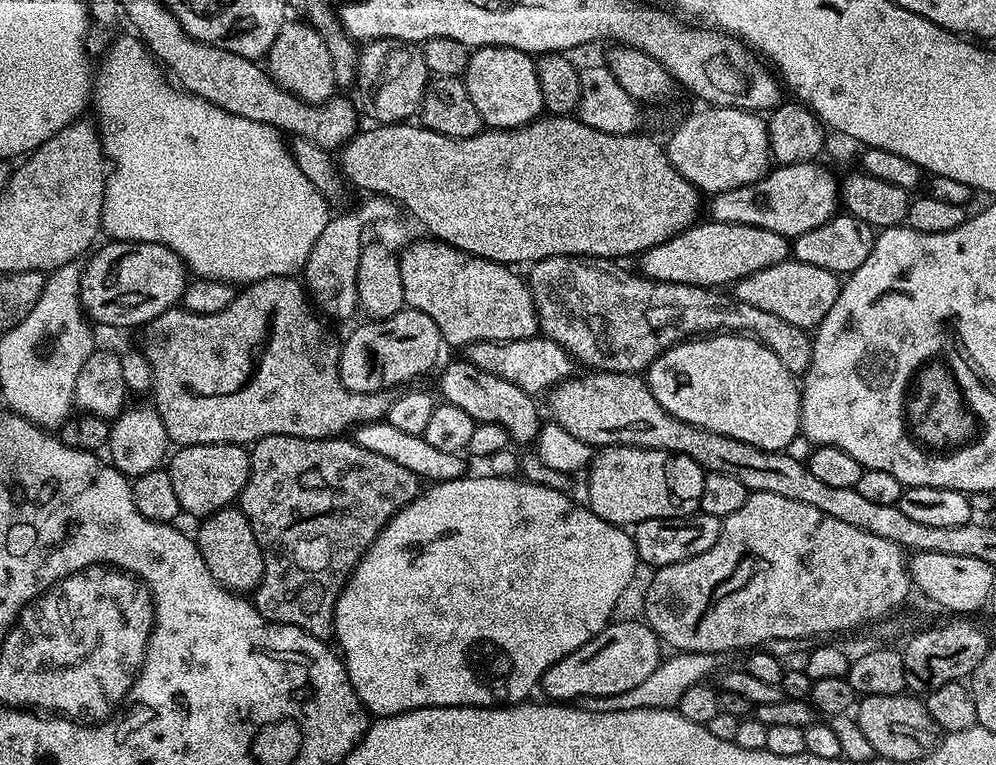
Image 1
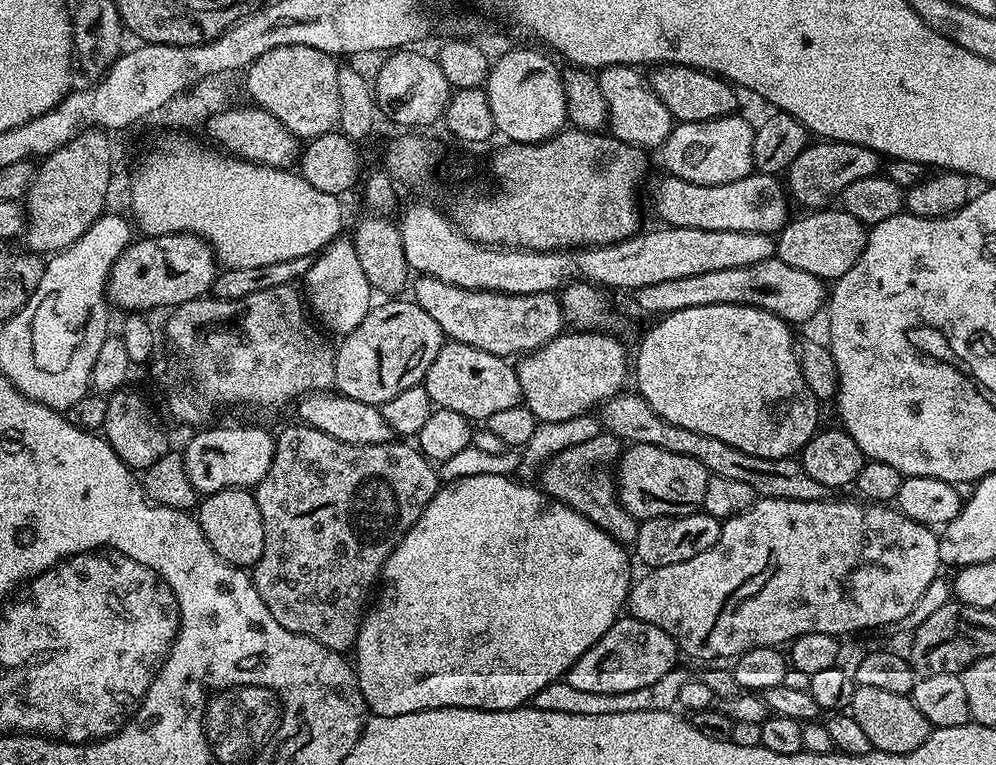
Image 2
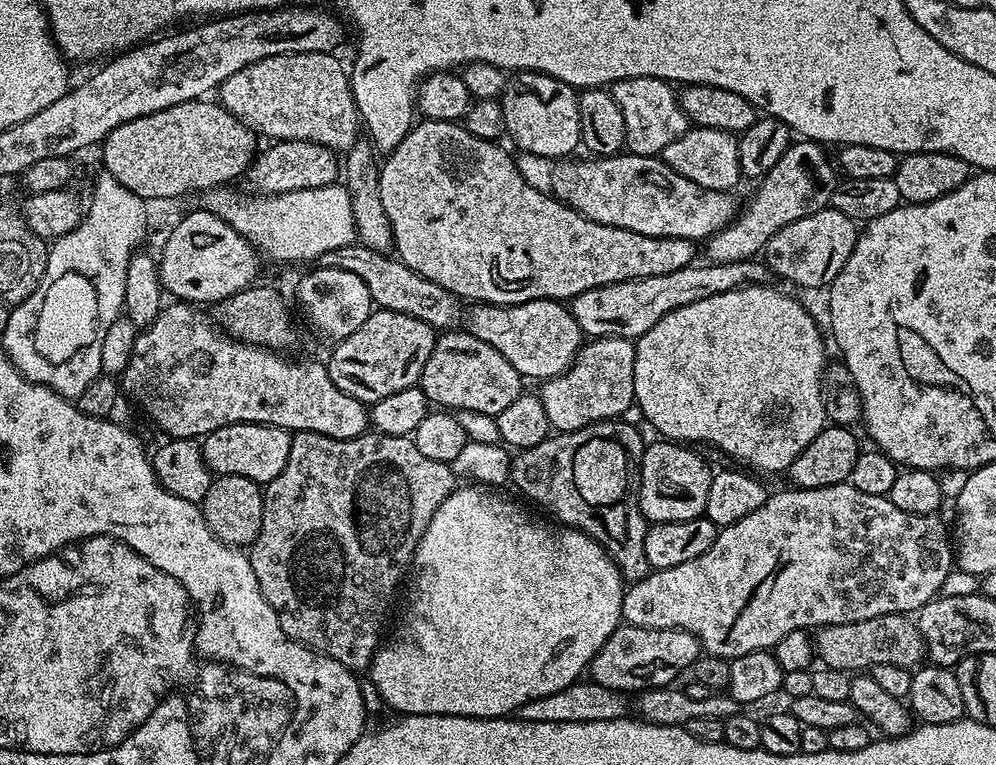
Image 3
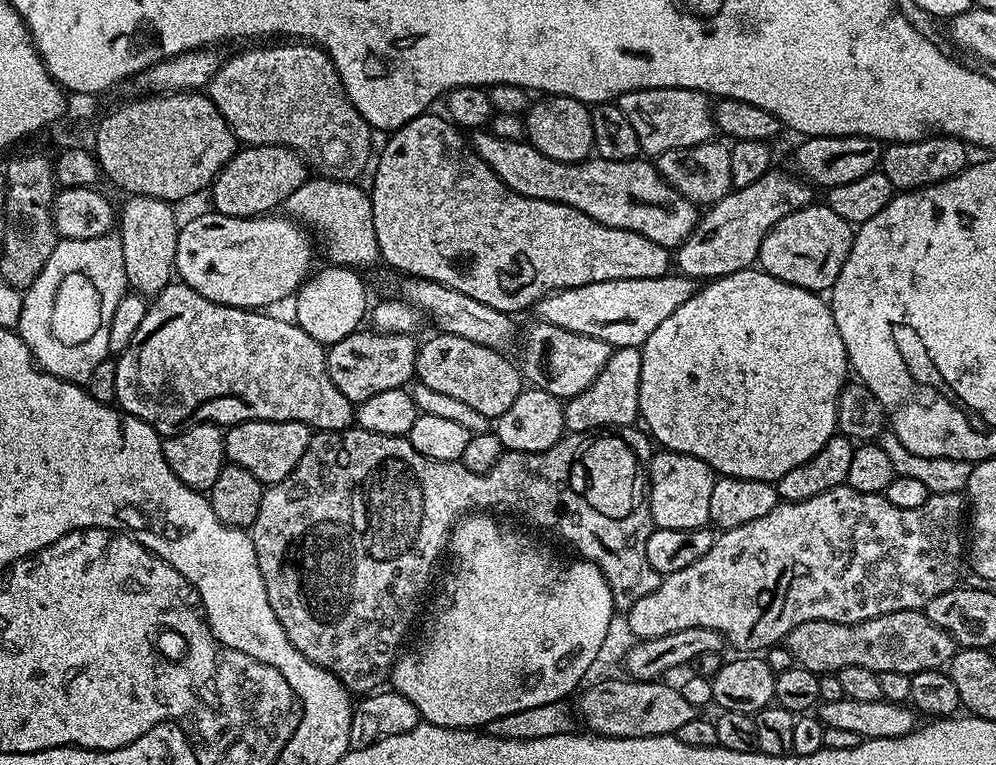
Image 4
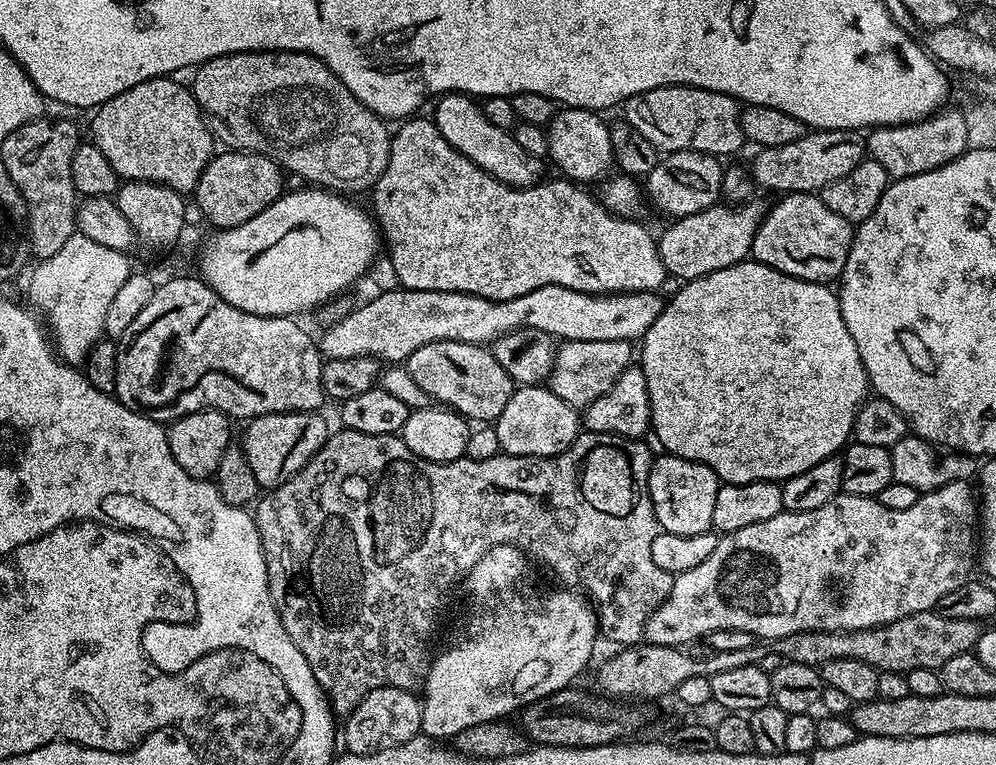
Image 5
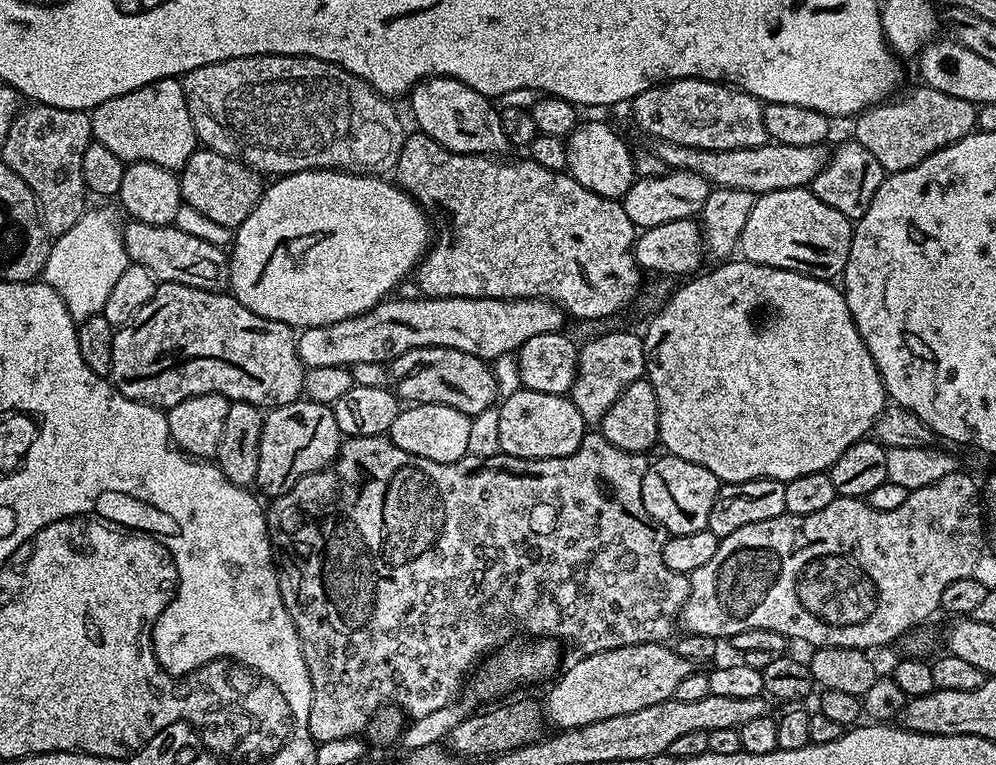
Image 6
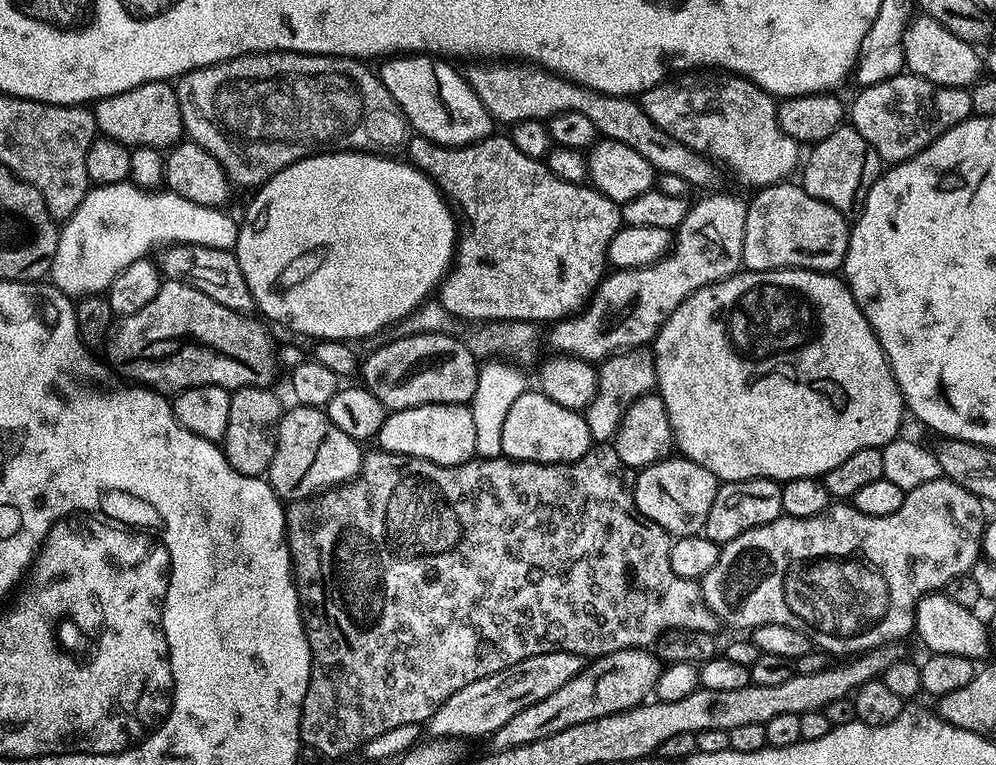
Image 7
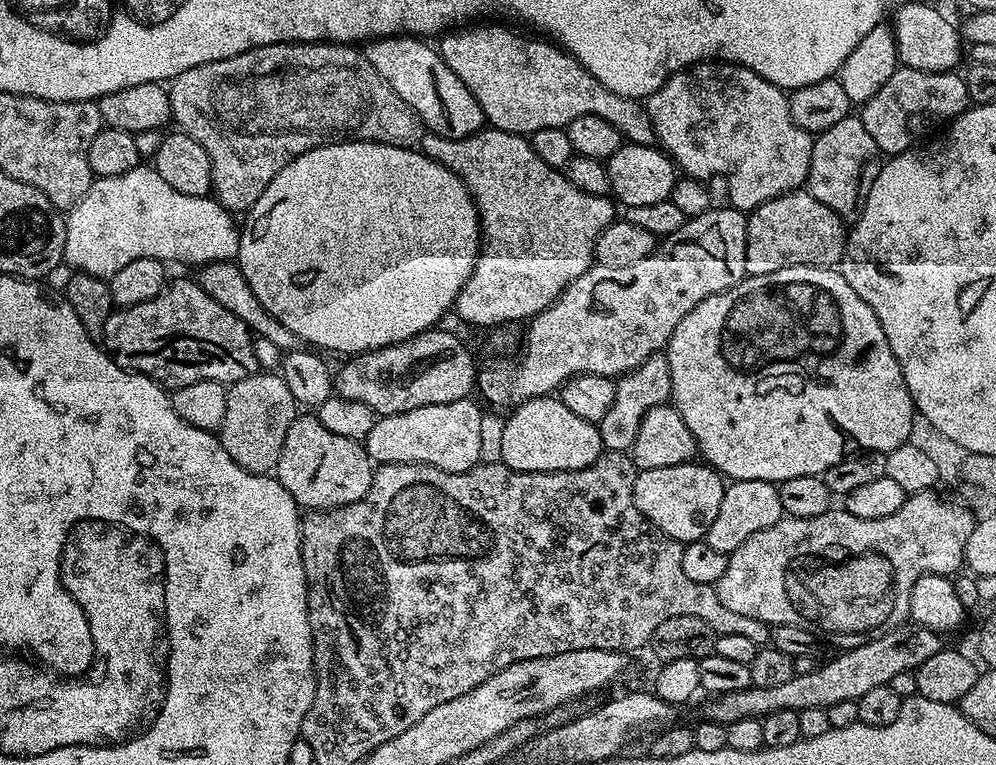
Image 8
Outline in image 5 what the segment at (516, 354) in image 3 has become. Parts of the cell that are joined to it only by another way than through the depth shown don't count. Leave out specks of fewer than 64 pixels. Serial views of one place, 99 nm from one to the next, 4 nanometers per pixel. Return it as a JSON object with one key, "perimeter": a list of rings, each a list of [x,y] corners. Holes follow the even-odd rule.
{"perimeter":[[[569,340],[561,343],[556,350],[552,373],[548,375],[546,384],[562,402],[571,408],[583,410],[594,402],[594,398],[602,398],[614,382],[624,373],[634,360],[634,348],[627,340],[607,340],[606,342],[578,342]]]}

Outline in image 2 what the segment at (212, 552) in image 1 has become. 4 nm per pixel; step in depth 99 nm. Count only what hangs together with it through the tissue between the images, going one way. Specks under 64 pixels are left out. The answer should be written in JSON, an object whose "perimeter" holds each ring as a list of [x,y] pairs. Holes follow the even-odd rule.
{"perimeter":[[[227,488],[203,497],[195,509],[206,542],[228,564],[235,568],[251,569],[262,558],[266,546],[266,534],[262,526],[262,514],[258,514],[255,491],[246,488]]]}

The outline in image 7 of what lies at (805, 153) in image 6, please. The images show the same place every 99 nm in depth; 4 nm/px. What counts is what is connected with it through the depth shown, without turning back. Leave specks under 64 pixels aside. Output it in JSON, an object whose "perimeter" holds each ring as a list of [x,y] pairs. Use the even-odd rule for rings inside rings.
{"perimeter":[[[500,62],[495,66],[472,67],[476,68],[466,72],[466,79],[478,94],[478,98],[482,98],[482,106],[486,106],[486,110],[491,114],[493,121],[500,123],[501,120],[505,126],[511,126],[523,120],[543,120],[546,122],[552,116],[557,116],[562,112],[586,114],[586,118],[590,118],[590,122],[594,122],[597,133],[603,139],[622,142],[622,146],[630,146],[630,150],[638,150],[638,154],[642,154],[642,158],[646,158],[646,162],[650,162],[650,166],[657,173],[665,172],[666,175],[673,176],[673,181],[687,184],[693,189],[704,188],[700,190],[708,194],[721,187],[720,172],[716,169],[719,168],[717,161],[713,160],[711,155],[694,150],[690,146],[678,142],[678,138],[666,134],[666,130],[662,130],[662,126],[655,124],[650,118],[650,114],[646,114],[646,110],[635,99],[626,96],[611,96],[605,92],[595,92],[582,87],[580,84],[575,84],[573,80],[566,80],[554,72],[548,72],[539,66],[529,66],[524,62]]]}

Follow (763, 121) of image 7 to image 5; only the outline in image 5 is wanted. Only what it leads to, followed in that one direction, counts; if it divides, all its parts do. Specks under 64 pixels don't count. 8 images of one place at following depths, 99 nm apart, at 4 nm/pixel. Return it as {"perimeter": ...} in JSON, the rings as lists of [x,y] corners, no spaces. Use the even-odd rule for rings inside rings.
{"perimeter":[[[671,84],[630,97],[624,101],[622,111],[626,123],[664,154],[701,152],[707,156],[725,158],[734,155],[746,144],[740,125],[741,105],[733,96],[718,94],[714,90]]]}

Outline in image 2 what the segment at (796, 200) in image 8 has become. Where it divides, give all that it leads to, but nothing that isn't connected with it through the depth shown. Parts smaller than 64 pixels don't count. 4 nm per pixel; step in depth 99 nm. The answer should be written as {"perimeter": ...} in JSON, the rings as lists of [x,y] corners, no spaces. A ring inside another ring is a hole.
{"perimeter":[[[829,206],[823,210],[812,210],[789,219],[775,237],[775,259],[794,266],[794,270],[806,270],[825,282],[835,282],[842,278],[858,262],[862,250],[868,241],[868,228],[854,214]]]}

